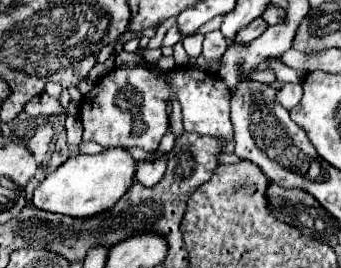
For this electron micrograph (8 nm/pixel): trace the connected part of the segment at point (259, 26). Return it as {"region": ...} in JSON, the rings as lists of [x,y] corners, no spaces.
{"region":[[[257,17],[255,21],[251,21],[251,25],[247,25],[247,29],[243,29],[243,33],[239,33],[239,41],[237,43],[247,43],[257,39],[265,29],[267,29],[267,21],[263,21],[263,17]]]}

